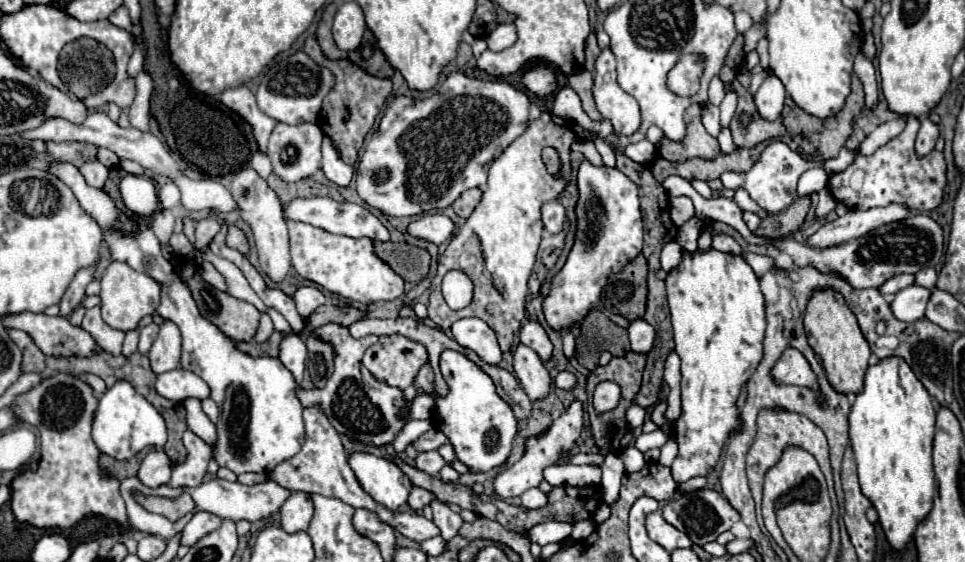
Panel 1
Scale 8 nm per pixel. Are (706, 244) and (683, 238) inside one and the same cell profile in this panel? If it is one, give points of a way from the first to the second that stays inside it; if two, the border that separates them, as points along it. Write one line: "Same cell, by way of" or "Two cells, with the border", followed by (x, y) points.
Two cells, with the border (697, 250), (697, 242), (699, 236), (701, 235), (701, 230), (703, 229), (704, 221)

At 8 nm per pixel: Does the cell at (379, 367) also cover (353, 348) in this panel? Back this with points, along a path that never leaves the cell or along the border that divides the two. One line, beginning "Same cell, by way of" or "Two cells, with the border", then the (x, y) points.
Two cells, with the border (379, 336), (378, 342), (366, 349), (362, 363), (375, 380), (398, 388), (399, 392), (402, 392), (404, 404), (399, 410), (401, 418)

